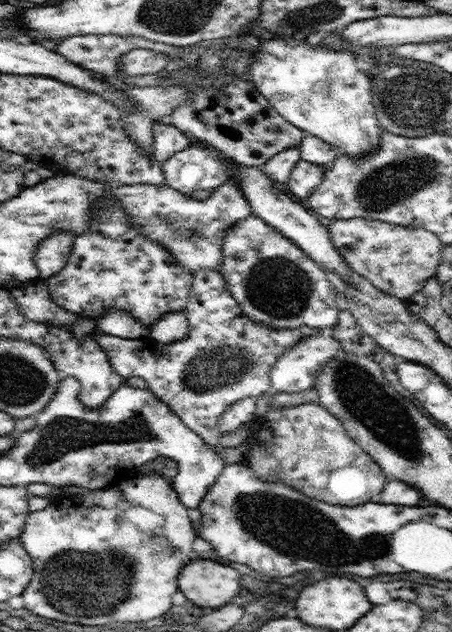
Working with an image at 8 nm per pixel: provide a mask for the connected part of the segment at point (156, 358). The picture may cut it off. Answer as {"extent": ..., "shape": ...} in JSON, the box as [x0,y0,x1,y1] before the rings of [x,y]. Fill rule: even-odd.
{"extent":[90,268,303,449],"shape":[[[203,268],[194,275],[194,282],[190,287],[184,314],[189,321],[189,333],[184,340],[170,344],[156,342],[150,336],[140,339],[124,339],[111,334],[104,334],[99,330],[90,333],[97,343],[104,349],[111,365],[118,374],[128,378],[140,376],[149,388],[172,412],[182,419],[204,442],[219,449],[219,440],[223,435],[218,428],[220,416],[239,400],[245,398],[260,398],[265,392],[273,393],[275,388],[270,380],[272,367],[287,350],[296,346],[303,336],[297,334],[294,328],[275,329],[268,325],[253,321],[241,310],[238,301],[228,292],[228,287],[220,271],[214,268]]]}

